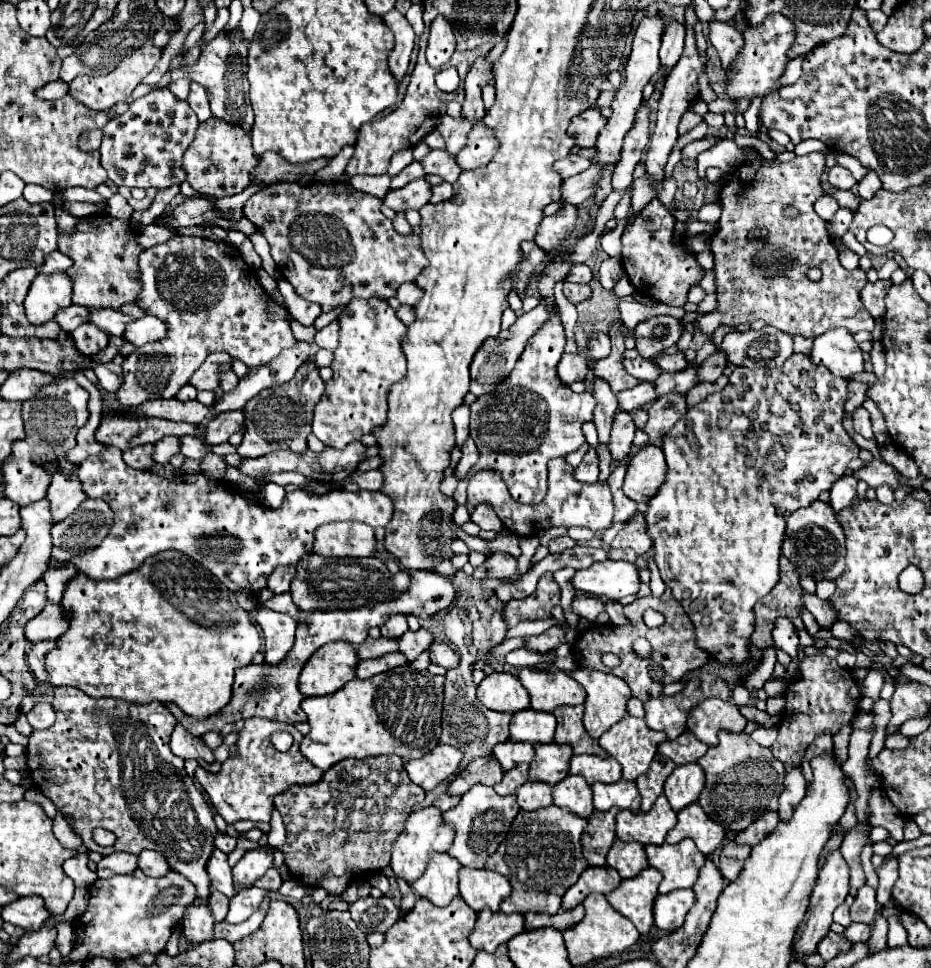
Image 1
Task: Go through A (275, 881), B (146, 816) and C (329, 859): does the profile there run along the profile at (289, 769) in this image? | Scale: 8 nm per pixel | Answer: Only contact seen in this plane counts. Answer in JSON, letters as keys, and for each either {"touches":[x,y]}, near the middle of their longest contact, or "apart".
{"A":"apart","B":{"touches":[204,793]},"C":{"touches":[296,784]}}

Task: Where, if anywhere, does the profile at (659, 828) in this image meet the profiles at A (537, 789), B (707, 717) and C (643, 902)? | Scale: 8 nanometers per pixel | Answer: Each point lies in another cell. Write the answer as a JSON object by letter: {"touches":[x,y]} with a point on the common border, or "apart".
{"A":"apart","B":"apart","C":"apart"}

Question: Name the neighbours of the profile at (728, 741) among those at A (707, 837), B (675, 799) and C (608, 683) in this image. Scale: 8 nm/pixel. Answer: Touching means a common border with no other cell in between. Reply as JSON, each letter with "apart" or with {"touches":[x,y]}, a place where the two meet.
{"A":{"touches":[712,818]},"B":{"touches":[704,779]},"C":"apart"}

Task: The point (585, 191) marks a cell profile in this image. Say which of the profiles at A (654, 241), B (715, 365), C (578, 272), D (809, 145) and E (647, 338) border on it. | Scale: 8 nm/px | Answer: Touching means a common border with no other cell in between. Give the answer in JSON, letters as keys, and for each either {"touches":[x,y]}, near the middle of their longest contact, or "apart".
{"A":"apart","B":"apart","C":"apart","D":"apart","E":"apart"}

